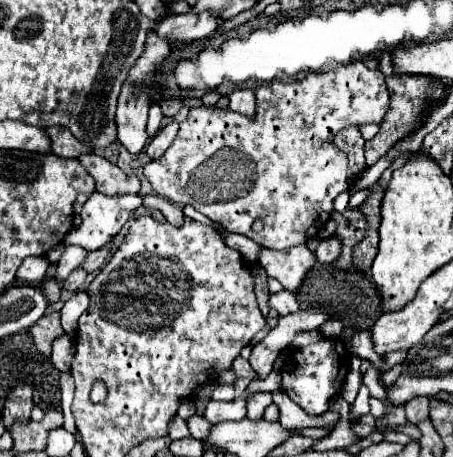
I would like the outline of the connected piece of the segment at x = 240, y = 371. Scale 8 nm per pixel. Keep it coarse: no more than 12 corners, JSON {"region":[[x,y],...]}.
{"region":[[238,356],[232,370],[237,377],[257,377],[248,360]]}

